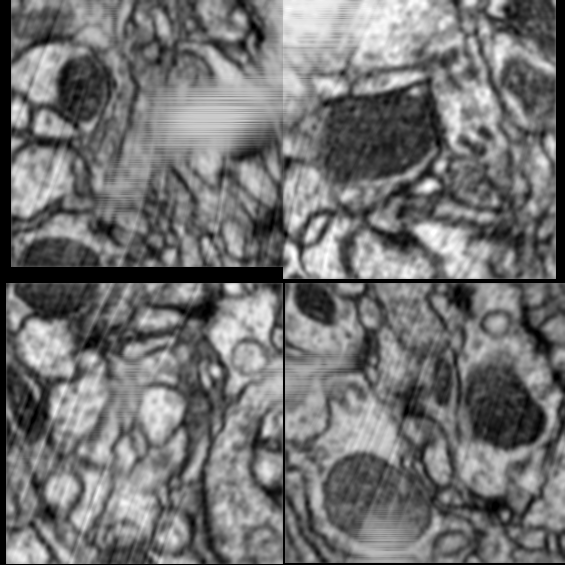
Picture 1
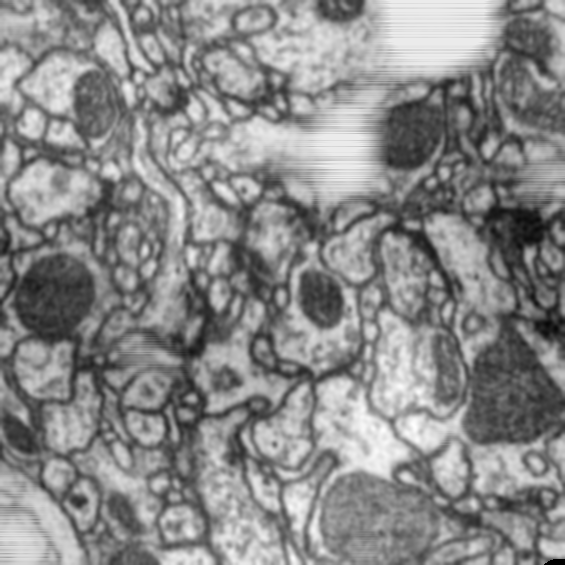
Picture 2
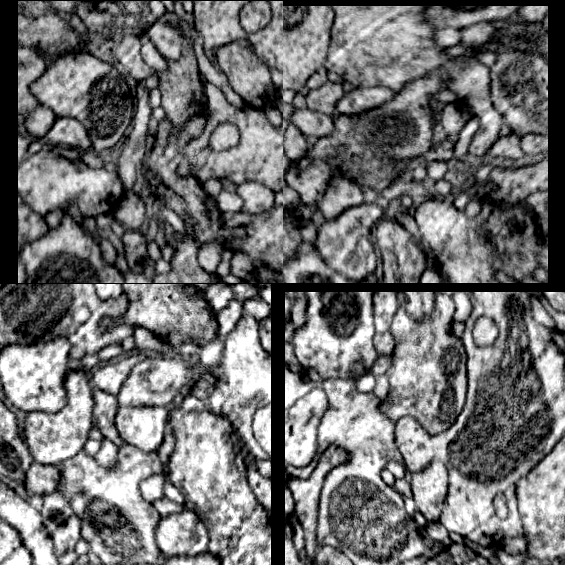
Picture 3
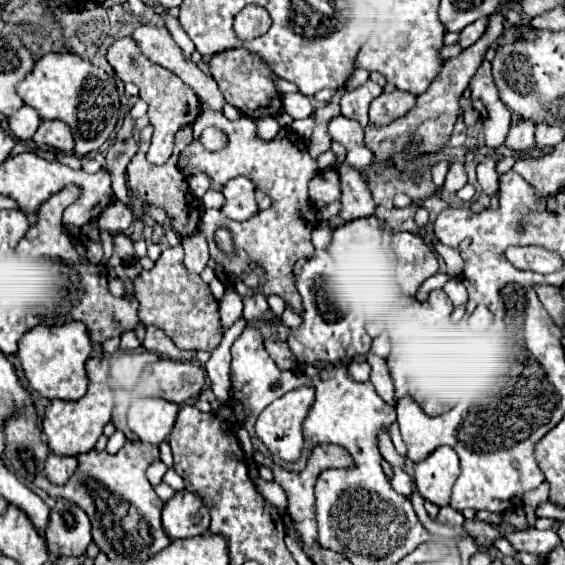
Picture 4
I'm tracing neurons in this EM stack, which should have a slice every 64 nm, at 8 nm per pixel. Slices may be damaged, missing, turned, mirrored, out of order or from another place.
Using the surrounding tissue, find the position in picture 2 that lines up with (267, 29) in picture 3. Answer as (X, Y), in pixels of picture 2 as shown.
(272, 34)

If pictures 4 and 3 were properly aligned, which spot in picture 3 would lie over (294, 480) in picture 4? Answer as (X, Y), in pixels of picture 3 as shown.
(302, 481)

